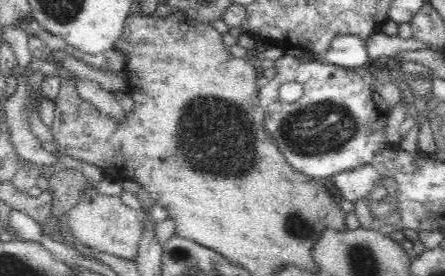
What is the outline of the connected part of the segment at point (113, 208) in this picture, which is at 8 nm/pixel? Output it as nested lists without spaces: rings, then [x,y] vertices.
[[[85,188],[83,196],[67,213],[69,228],[78,244],[85,244],[92,249],[121,256],[125,260],[135,260],[142,237],[143,224],[141,214],[123,204],[120,196],[101,194],[96,189]]]

